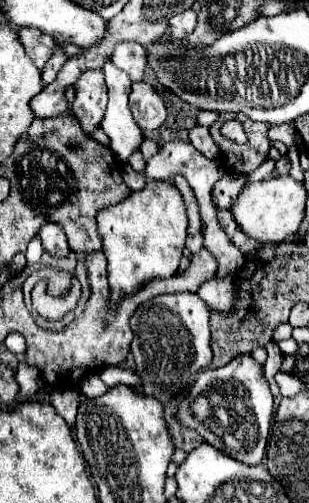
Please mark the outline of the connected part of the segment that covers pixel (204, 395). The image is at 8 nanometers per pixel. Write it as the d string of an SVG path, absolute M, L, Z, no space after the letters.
M248 354L234 358L218 370L200 372L176 410L176 420L182 426L196 430L208 444L250 466L260 464L264 458L273 417L273 395L264 380L262 366Z

